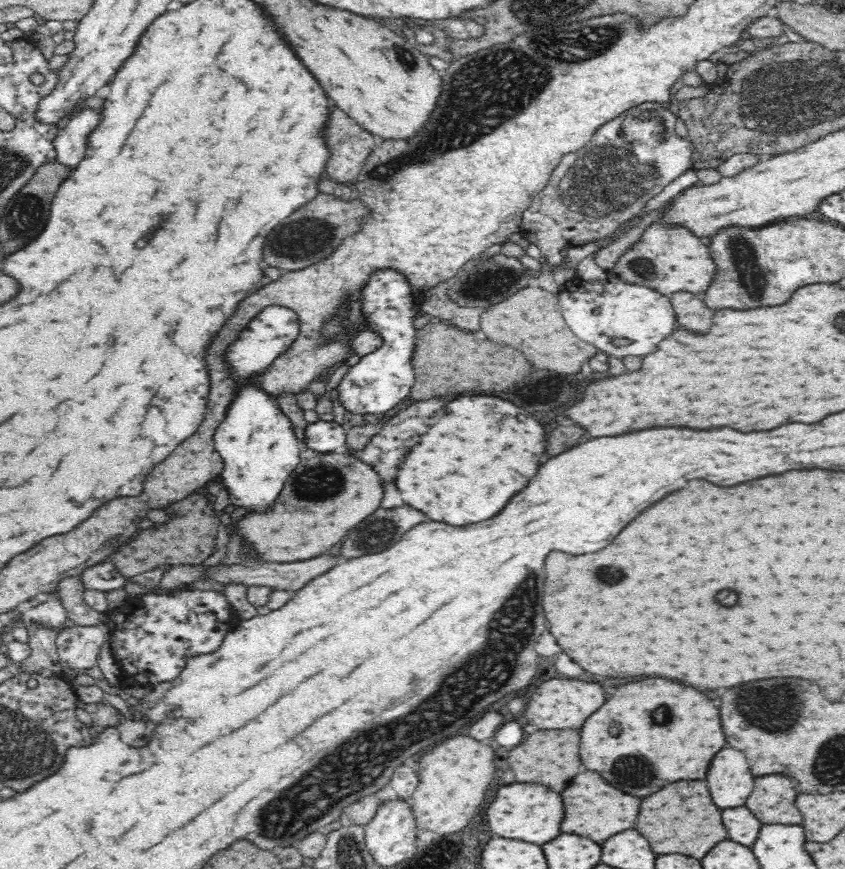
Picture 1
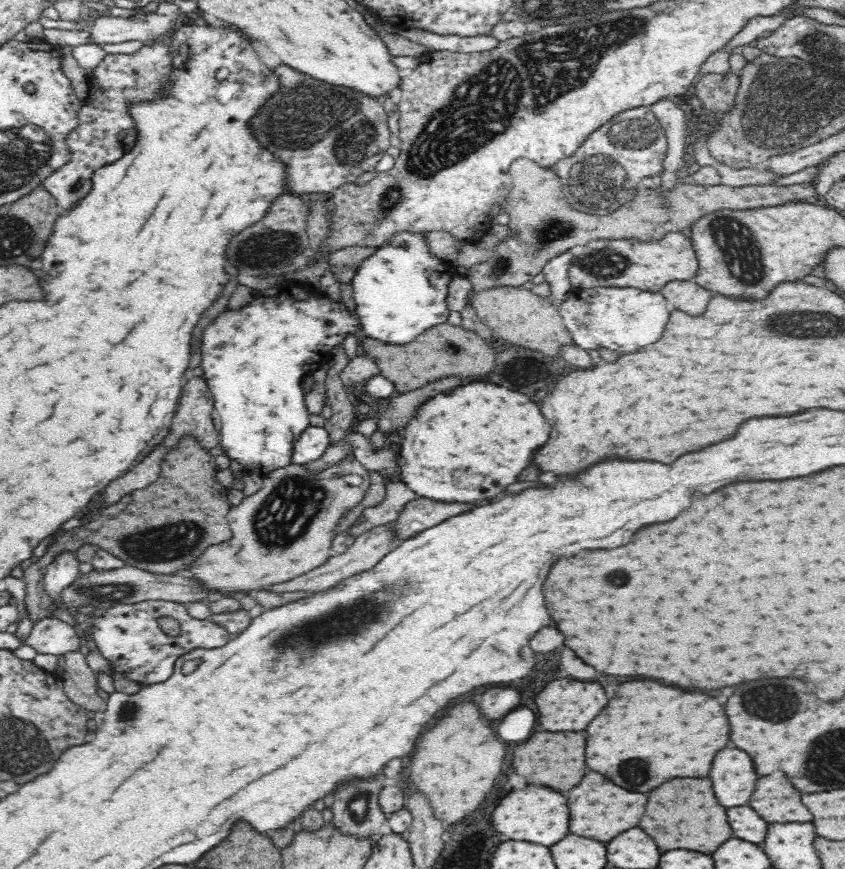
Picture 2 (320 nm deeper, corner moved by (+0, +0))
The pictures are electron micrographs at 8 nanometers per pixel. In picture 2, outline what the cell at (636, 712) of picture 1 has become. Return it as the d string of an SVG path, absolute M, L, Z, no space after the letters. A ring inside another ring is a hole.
M636 680L618 686L614 700L610 700L600 716L590 722L586 764L630 792L650 792L670 778L706 776L714 756L726 748L728 738L730 726L724 708L716 698L698 692L682 692L672 686L660 686L652 680ZM646 708L654 708L648 710L652 714L640 714ZM632 758L640 758L648 766L632 766ZM626 760L630 760L630 764L624 764ZM642 770L644 774L648 772L654 776L642 776Z

